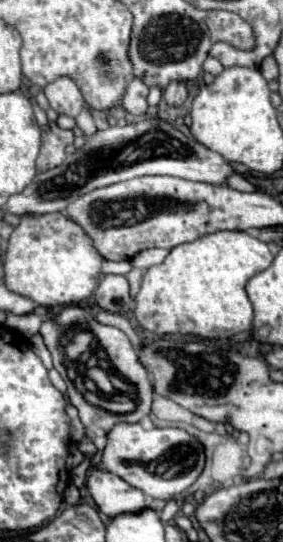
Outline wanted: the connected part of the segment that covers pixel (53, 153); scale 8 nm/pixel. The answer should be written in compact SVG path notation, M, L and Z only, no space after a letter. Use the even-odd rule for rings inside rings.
M49 122L45 130L41 130L41 152L37 158L37 172L47 172L49 168L57 168L65 162L65 148L73 144L75 136L71 130L59 128L57 122Z

